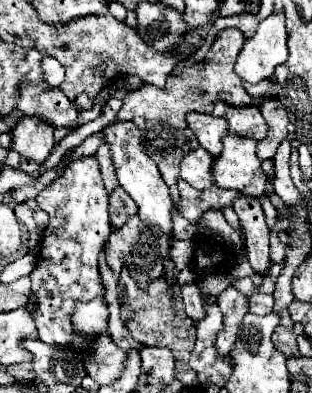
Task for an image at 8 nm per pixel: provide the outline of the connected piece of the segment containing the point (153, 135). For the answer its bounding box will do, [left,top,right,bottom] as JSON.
[141,120,199,204]

